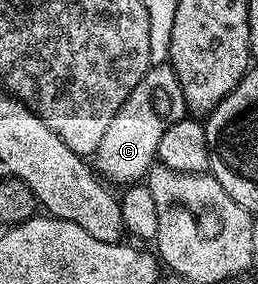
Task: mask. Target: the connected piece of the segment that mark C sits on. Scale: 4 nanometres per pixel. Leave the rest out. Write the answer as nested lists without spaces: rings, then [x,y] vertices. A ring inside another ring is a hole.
[[[171,64],[150,66],[143,79],[116,112],[93,156],[96,172],[108,182],[127,185],[142,180],[153,167],[159,142],[168,127],[186,118],[188,105]]]

